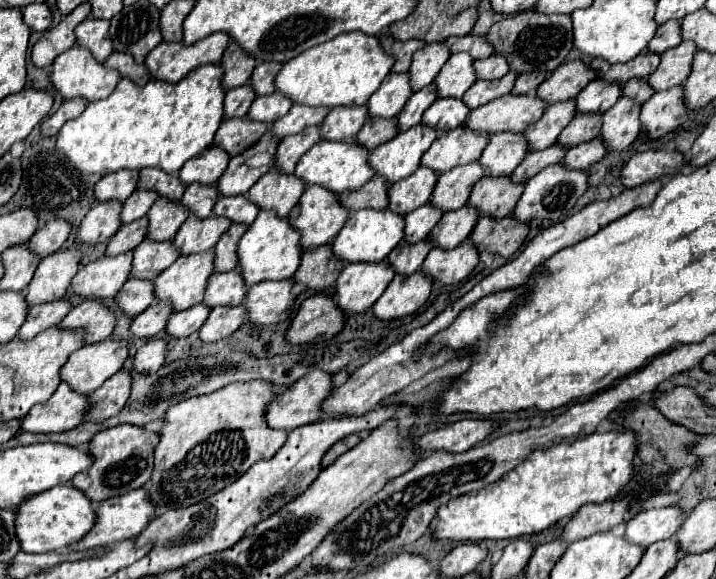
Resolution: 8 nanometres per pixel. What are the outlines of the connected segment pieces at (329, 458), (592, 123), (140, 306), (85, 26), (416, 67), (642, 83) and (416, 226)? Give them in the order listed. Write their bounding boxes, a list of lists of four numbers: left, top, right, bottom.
[[321,435,359,467],[559,113,603,147],[117,277,153,315],[75,17,113,63],[411,41,451,91],[623,77,653,103],[405,203,441,241]]

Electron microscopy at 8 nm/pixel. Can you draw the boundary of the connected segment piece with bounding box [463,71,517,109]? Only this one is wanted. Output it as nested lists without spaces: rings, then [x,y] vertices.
[[[509,71],[505,77],[495,79],[495,81],[479,79],[475,85],[471,85],[471,89],[465,91],[463,101],[467,103],[469,109],[477,109],[477,107],[493,101],[495,97],[501,97],[501,95],[511,93],[511,89],[515,85],[515,79],[517,79],[517,75],[513,71]]]

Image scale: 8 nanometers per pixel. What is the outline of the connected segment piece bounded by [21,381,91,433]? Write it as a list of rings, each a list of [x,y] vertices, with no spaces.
[[[61,381],[61,385],[47,403],[39,403],[29,411],[29,415],[21,421],[21,429],[31,433],[69,431],[83,423],[89,407],[89,395],[77,393],[69,389],[65,381]]]

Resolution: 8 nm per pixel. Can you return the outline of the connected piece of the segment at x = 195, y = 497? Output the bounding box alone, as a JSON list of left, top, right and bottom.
[145,381,287,513]

